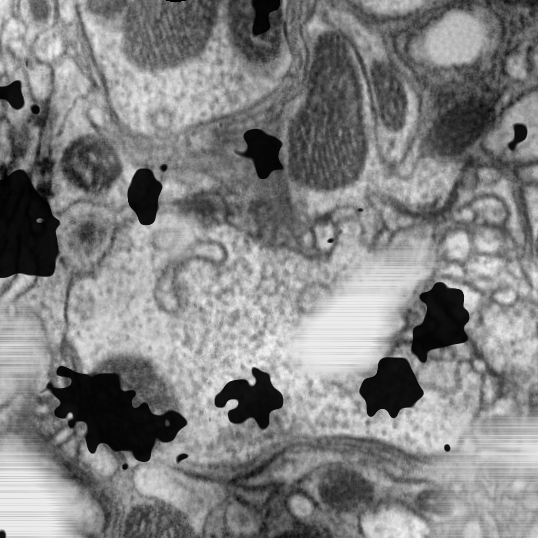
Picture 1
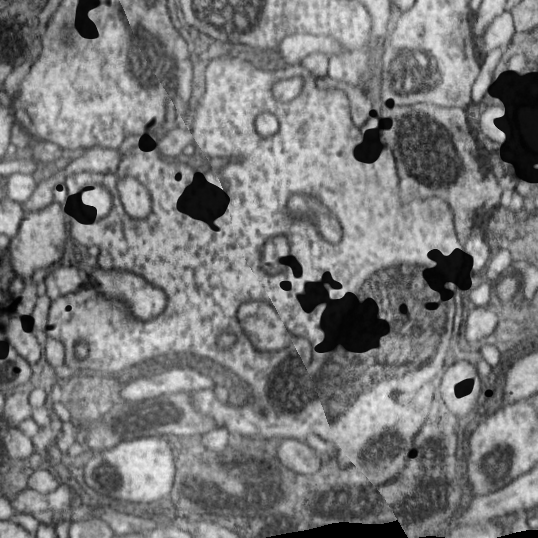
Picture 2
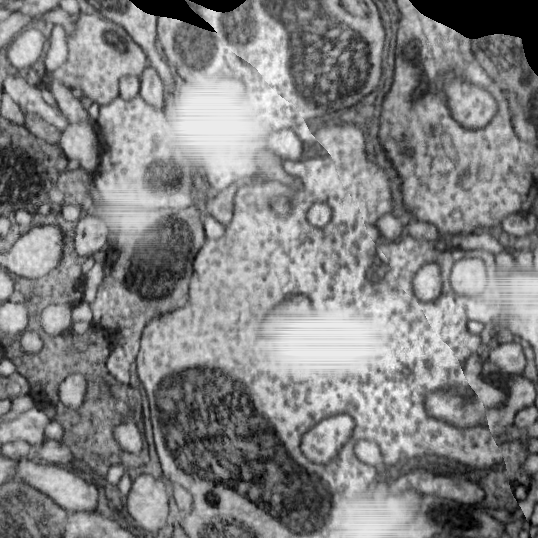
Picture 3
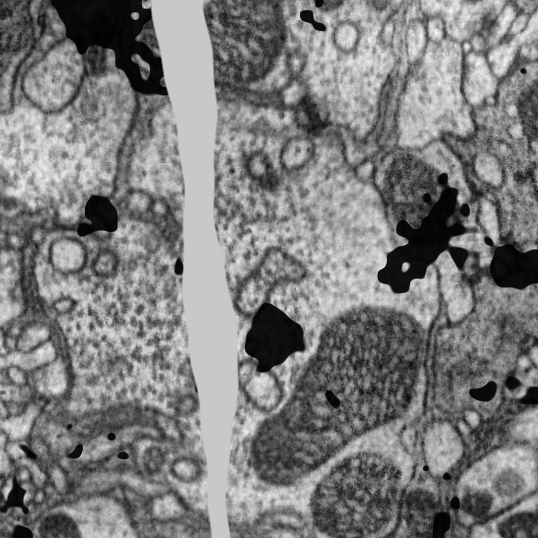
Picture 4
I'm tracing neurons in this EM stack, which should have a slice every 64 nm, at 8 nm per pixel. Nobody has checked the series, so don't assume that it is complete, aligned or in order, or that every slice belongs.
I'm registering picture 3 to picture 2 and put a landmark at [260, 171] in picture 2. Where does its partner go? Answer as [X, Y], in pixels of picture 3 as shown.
[328, 260]

